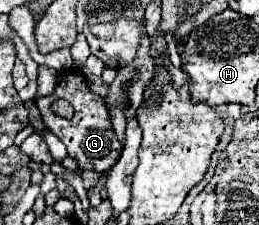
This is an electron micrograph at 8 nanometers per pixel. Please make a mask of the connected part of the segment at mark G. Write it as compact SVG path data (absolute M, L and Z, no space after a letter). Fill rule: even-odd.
M76 71L64 73L60 77L60 83L56 85L54 93L50 97L40 97L36 101L36 105L42 113L42 119L44 119L46 127L66 145L68 155L78 161L80 169L94 169L94 171L104 173L118 161L118 157L122 153L122 143L120 143L120 139L116 137L116 133L112 129L112 123L108 119L106 103L100 95L90 91L88 81L82 73L76 73ZM58 99L66 99L74 107L74 117L72 119L62 119L62 117L52 113L50 107Z

